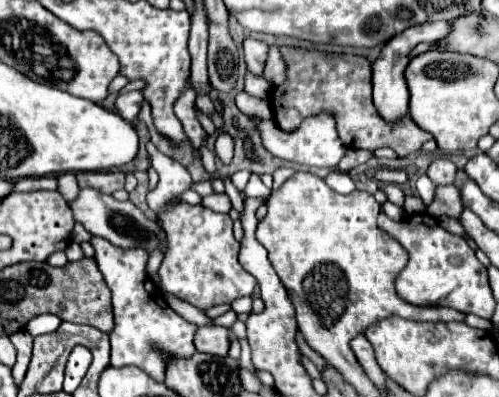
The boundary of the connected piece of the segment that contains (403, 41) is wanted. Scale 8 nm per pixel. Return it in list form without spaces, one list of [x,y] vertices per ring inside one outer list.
[[[428,22],[422,26],[412,26],[412,28],[404,30],[402,34],[398,34],[396,38],[392,38],[390,42],[386,42],[386,46],[382,48],[378,60],[372,64],[372,84],[374,84],[374,106],[388,124],[400,122],[408,114],[408,86],[404,80],[408,52],[420,42],[434,42],[436,38],[446,38],[446,34],[450,34],[450,30],[452,30],[452,26],[448,26],[448,22]]]

